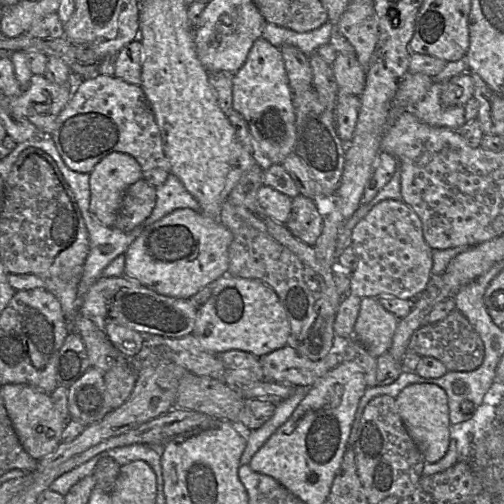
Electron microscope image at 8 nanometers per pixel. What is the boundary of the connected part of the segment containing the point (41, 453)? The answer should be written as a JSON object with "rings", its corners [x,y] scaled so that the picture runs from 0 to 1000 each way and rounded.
{"rings":[[[54,762],[2,766],[10,810],[48,893],[71,913],[103,899],[121,877],[135,831],[127,831],[103,798],[99,782]]]}

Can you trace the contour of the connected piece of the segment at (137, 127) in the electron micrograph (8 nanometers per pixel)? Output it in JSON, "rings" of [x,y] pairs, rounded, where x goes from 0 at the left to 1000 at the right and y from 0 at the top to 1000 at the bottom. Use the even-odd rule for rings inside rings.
{"rings":[[[194,149],[183,157],[157,161],[135,204],[115,228],[101,270],[127,325],[155,343],[179,345],[188,327],[206,312],[234,302],[268,313],[280,331],[282,353],[308,373],[323,367],[339,345],[315,254],[282,175],[254,167],[226,151]]]}

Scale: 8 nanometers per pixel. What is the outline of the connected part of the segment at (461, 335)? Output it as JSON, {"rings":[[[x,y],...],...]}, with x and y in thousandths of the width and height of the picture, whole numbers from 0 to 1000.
{"rings":[[[901,613],[885,631],[859,643],[843,643],[827,653],[812,673],[808,698],[835,708],[857,708],[873,716],[889,736],[929,738],[946,732],[960,712],[960,683],[927,631]]]}

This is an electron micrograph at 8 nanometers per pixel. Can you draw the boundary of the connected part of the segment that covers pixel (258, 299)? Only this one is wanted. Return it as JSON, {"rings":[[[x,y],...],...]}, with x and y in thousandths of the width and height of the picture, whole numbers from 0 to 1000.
{"rings":[[[446,544],[413,567],[421,583],[395,609],[381,661],[407,696],[437,702],[478,694],[516,710],[565,688],[577,677],[567,617],[546,577],[530,563],[510,554]]]}

